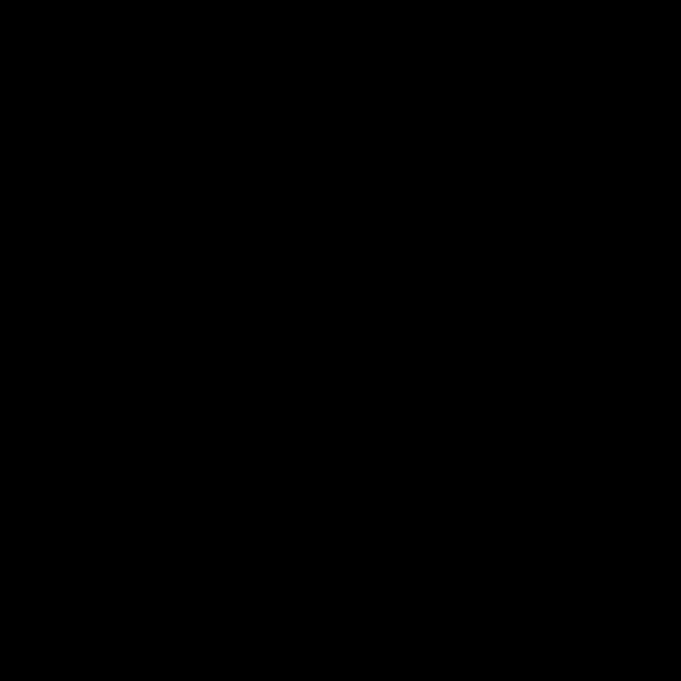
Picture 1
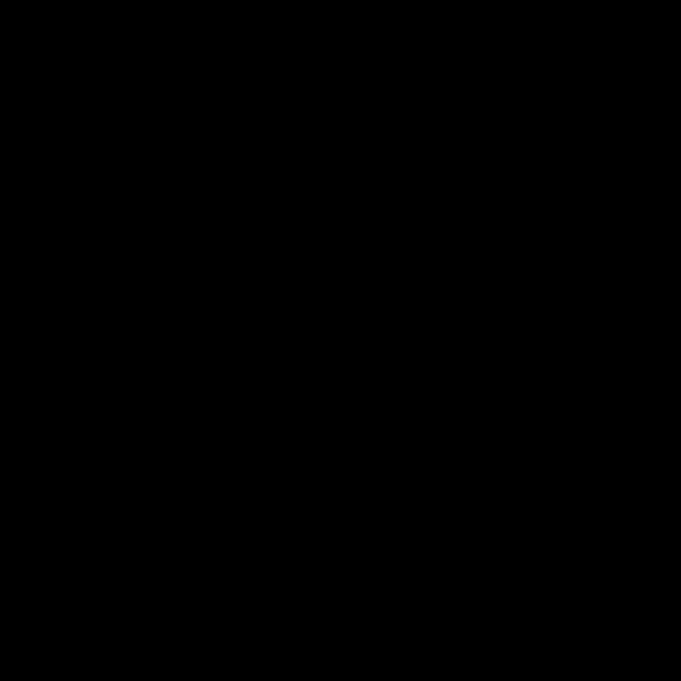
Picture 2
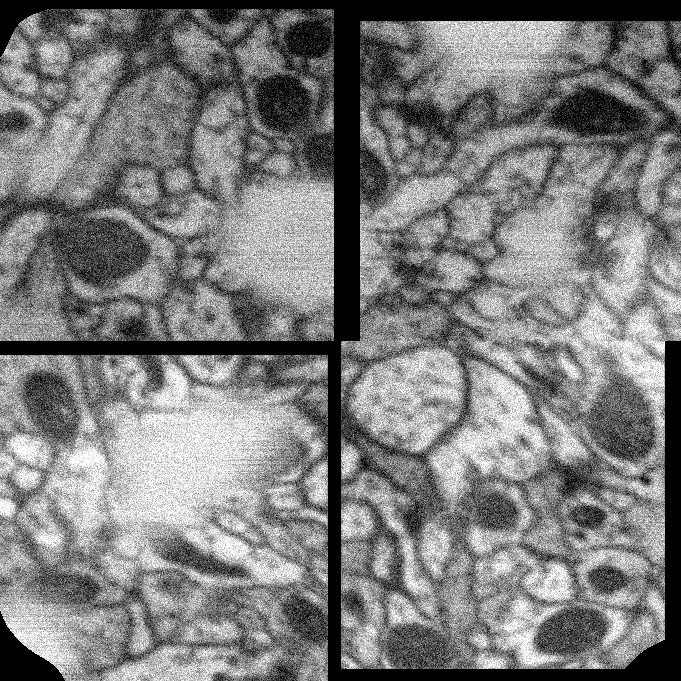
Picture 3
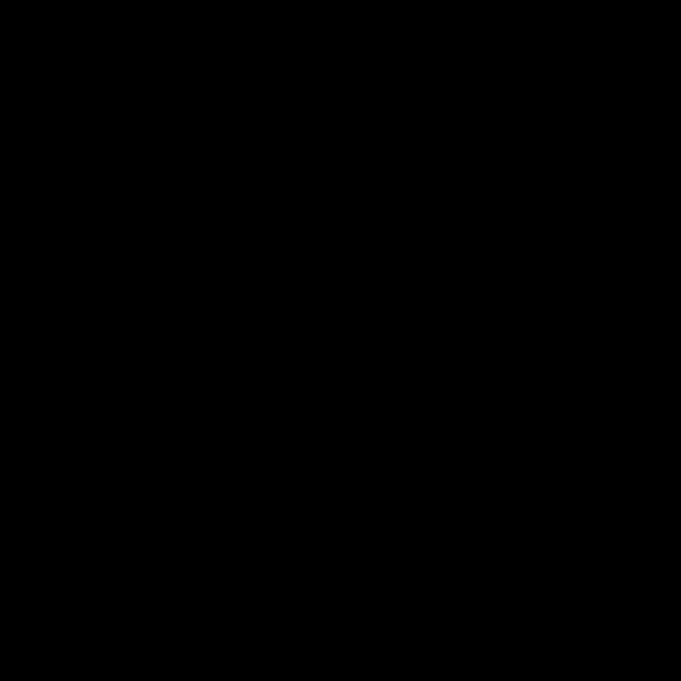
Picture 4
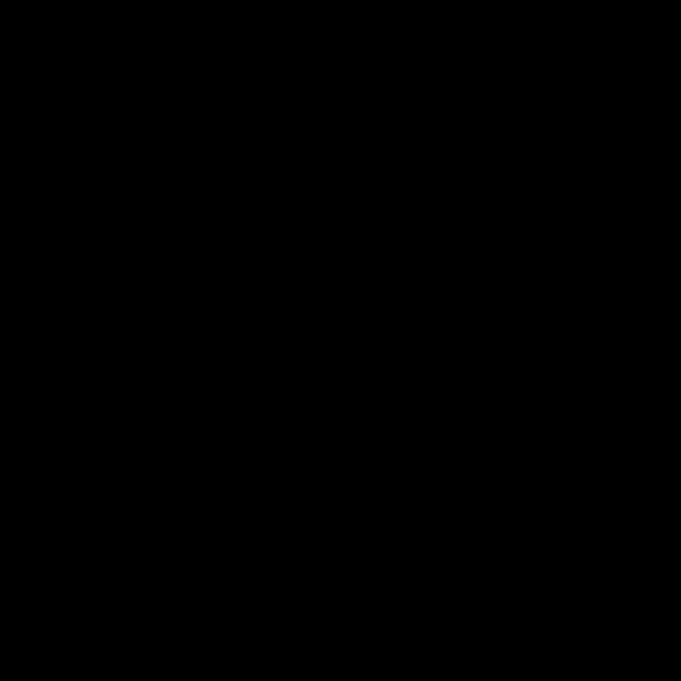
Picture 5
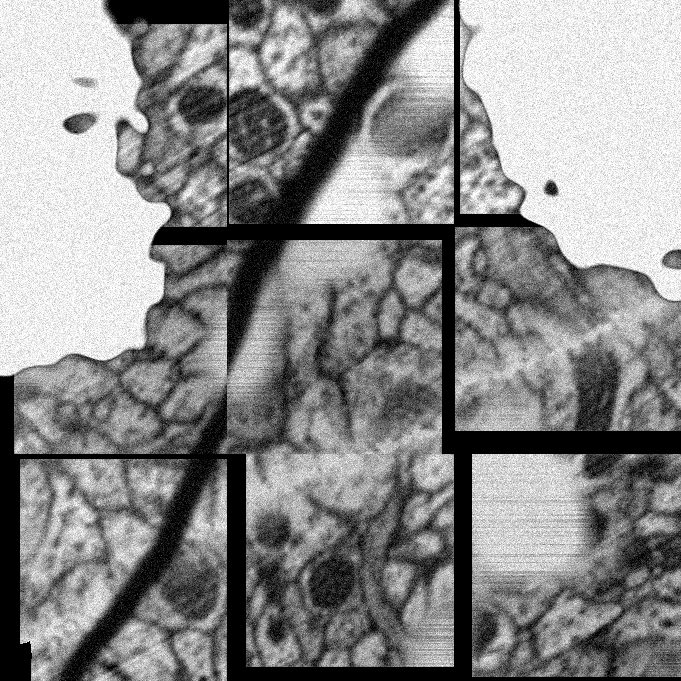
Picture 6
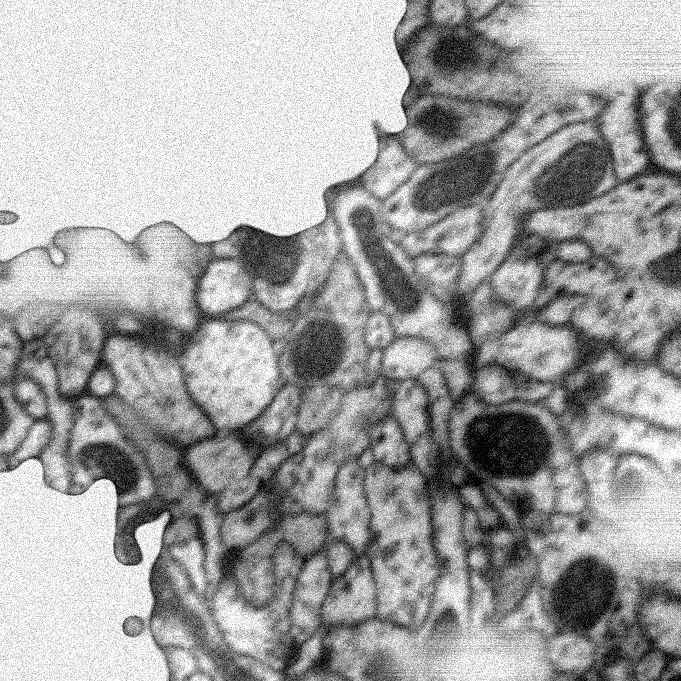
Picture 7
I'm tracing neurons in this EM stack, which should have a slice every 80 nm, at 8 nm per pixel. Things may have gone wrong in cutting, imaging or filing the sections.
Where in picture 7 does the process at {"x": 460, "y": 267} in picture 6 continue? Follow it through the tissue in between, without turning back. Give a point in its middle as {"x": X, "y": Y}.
{"x": 384, "y": 166}

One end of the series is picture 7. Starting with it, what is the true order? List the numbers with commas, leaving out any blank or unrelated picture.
7, 3, 6

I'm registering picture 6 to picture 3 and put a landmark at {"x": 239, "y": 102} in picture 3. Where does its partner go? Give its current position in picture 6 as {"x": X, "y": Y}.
{"x": 288, "y": 96}

